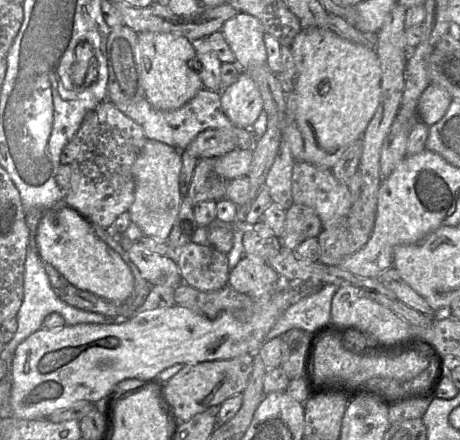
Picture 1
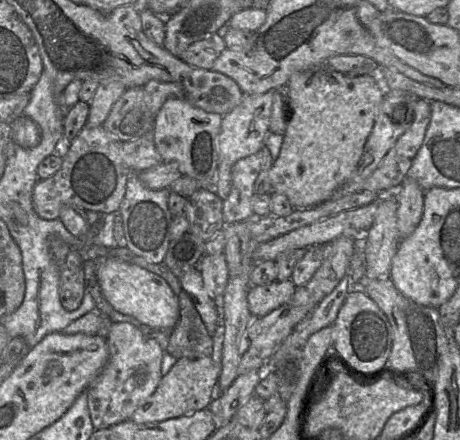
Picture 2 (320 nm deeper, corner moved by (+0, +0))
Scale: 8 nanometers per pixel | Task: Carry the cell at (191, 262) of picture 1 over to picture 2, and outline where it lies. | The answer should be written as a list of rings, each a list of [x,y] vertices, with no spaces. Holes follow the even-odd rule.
[[[224,253],[204,254],[195,267],[200,271],[204,286],[213,298],[221,298],[229,279]]]

